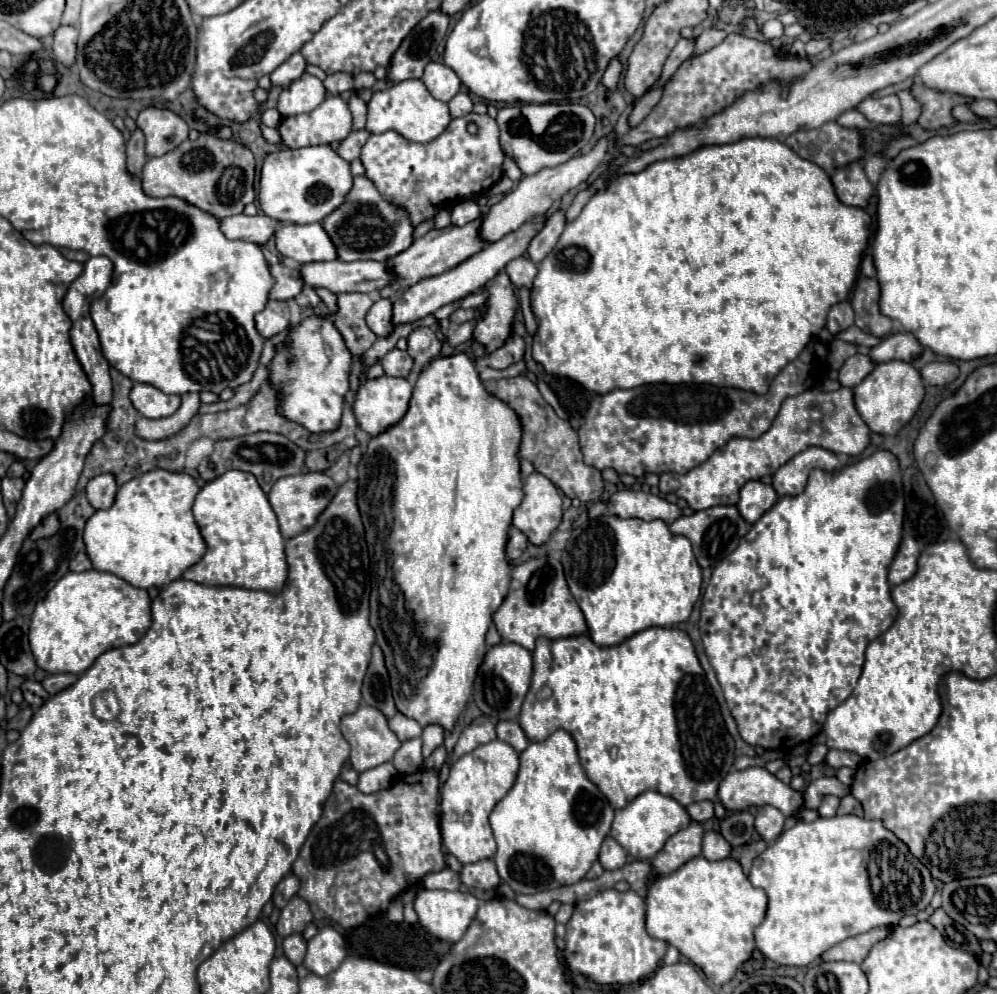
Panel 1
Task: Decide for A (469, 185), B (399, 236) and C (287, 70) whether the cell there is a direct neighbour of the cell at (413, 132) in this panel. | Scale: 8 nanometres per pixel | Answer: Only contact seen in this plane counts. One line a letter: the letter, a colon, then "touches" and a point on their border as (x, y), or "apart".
A: touches (410, 139)
B: apart
C: apart

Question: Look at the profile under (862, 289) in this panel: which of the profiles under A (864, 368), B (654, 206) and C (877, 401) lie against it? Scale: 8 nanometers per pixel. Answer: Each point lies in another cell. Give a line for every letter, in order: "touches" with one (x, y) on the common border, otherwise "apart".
A: apart
B: touches (853, 287)
C: apart

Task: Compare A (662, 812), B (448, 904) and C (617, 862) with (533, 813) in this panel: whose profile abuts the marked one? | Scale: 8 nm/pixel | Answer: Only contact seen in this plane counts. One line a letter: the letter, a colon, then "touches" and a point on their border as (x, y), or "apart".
A: touches (611, 822)
B: apart
C: touches (600, 846)

